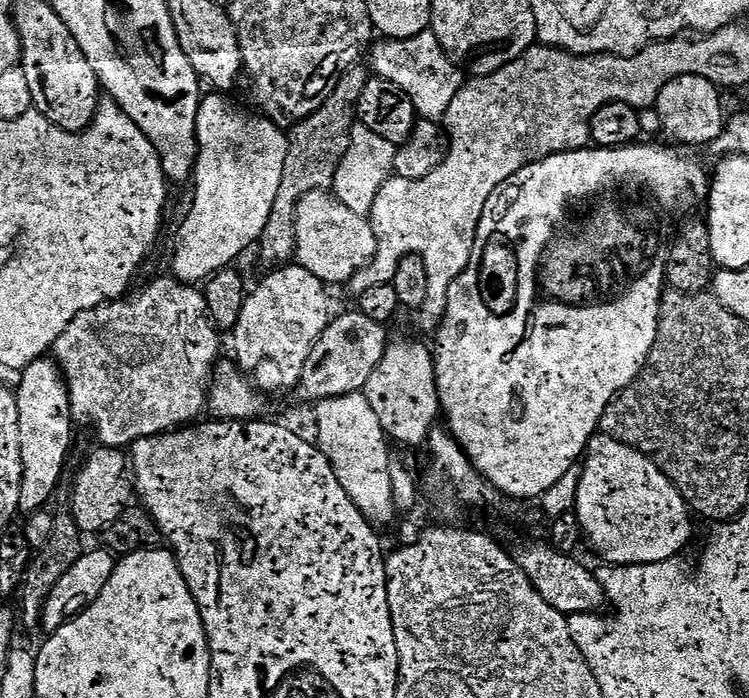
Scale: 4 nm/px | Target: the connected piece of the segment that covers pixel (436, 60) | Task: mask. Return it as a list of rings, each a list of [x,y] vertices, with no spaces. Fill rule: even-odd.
[[[429,30],[414,38],[405,40],[384,38],[379,42],[381,44],[377,43],[370,52],[371,71],[386,78],[386,82],[394,82],[394,86],[402,86],[402,90],[406,90],[406,94],[410,94],[412,100],[417,102],[428,100],[427,119],[443,121],[446,110],[450,110],[450,102],[454,102],[454,94],[458,94],[460,89],[462,72],[442,50],[436,35]]]

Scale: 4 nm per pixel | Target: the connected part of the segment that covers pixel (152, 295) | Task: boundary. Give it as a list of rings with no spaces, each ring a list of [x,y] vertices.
[[[171,274],[160,276],[157,280],[152,280],[141,292],[125,295],[118,300],[110,300],[106,304],[99,304],[96,308],[86,310],[62,330],[58,342],[52,345],[50,352],[60,371],[64,373],[64,382],[68,385],[68,397],[72,407],[72,419],[77,425],[84,428],[93,428],[99,443],[105,448],[127,449],[135,440],[145,440],[151,436],[163,436],[165,432],[179,430],[193,422],[201,419],[200,411],[205,411],[208,402],[208,389],[212,382],[212,373],[216,371],[218,361],[221,359],[220,336],[216,323],[210,318],[206,298],[199,287],[184,284]]]

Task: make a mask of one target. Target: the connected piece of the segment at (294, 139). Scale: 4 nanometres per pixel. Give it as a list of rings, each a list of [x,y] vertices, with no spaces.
[[[367,63],[355,64],[334,86],[334,94],[302,122],[295,124],[287,133],[288,149],[286,166],[282,166],[282,182],[278,182],[278,198],[274,198],[274,207],[270,209],[270,218],[266,218],[266,230],[262,230],[258,241],[260,256],[268,266],[288,266],[296,255],[296,215],[300,200],[311,192],[322,192],[331,189],[334,174],[350,150],[352,129],[356,127],[356,103],[362,98],[362,90],[370,78]]]

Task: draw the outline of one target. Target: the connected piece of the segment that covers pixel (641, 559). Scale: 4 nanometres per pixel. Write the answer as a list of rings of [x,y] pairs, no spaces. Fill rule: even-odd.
[[[597,434],[584,452],[582,467],[584,473],[582,482],[578,482],[574,515],[580,523],[586,544],[604,559],[605,565],[657,564],[679,557],[679,552],[692,540],[694,516],[682,494],[672,485],[670,478],[666,478],[666,474],[654,466],[652,460],[614,438]]]

